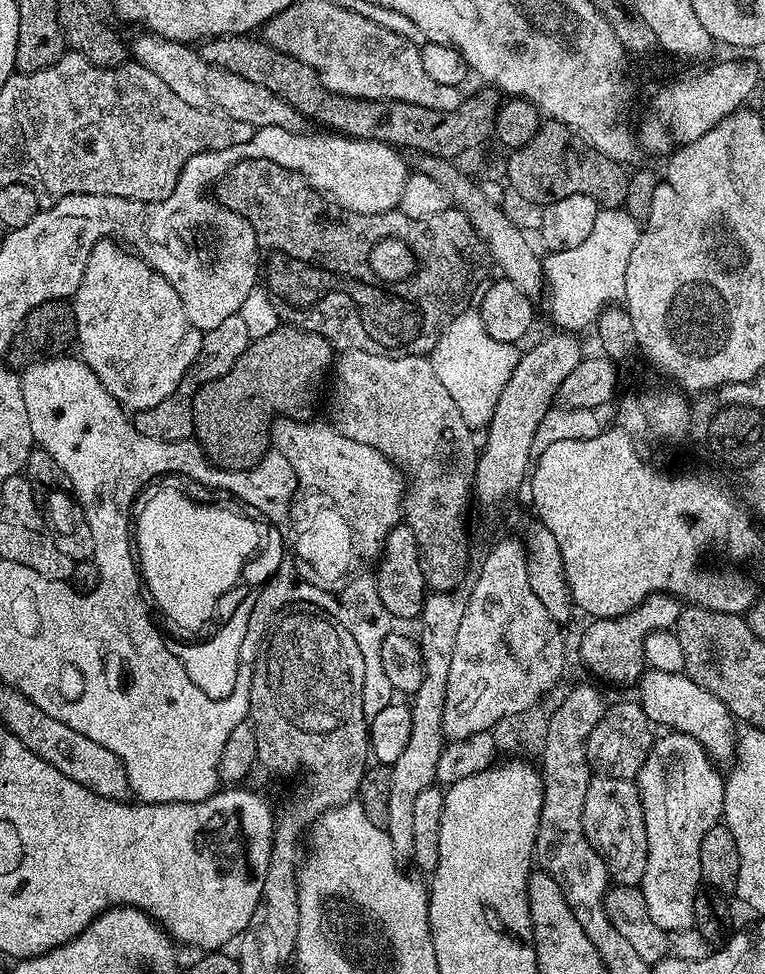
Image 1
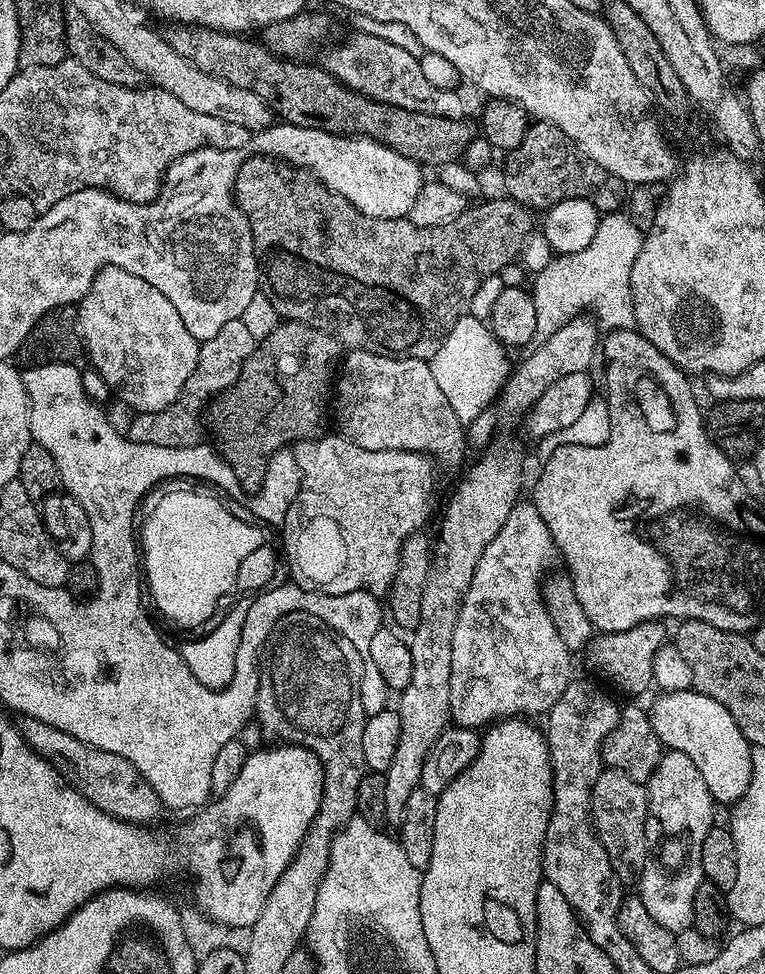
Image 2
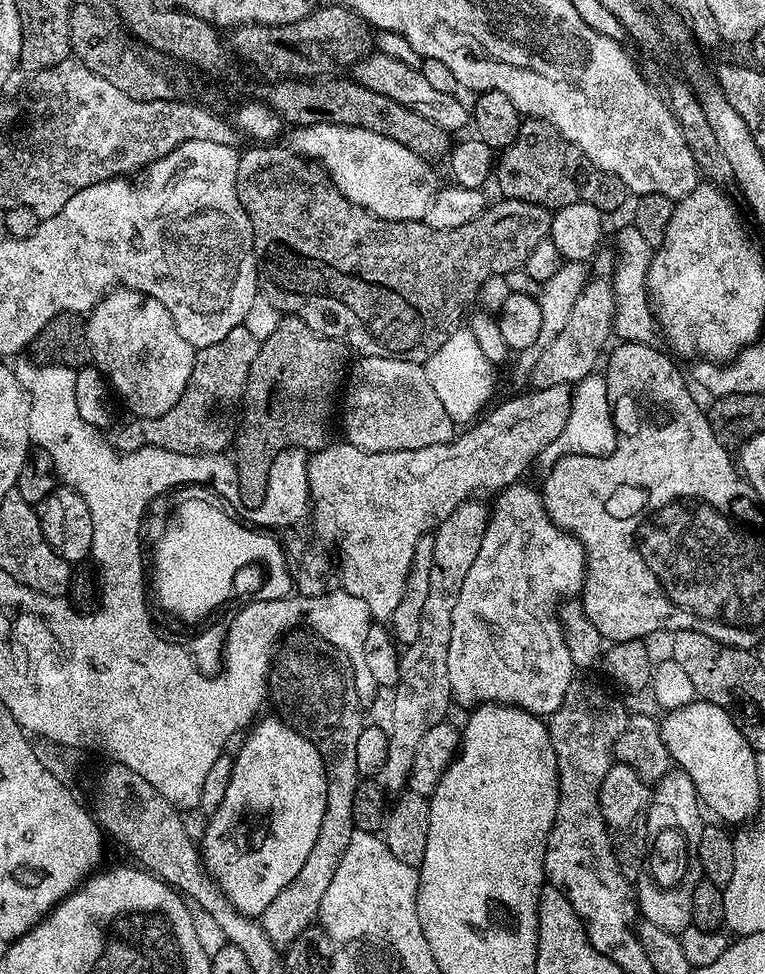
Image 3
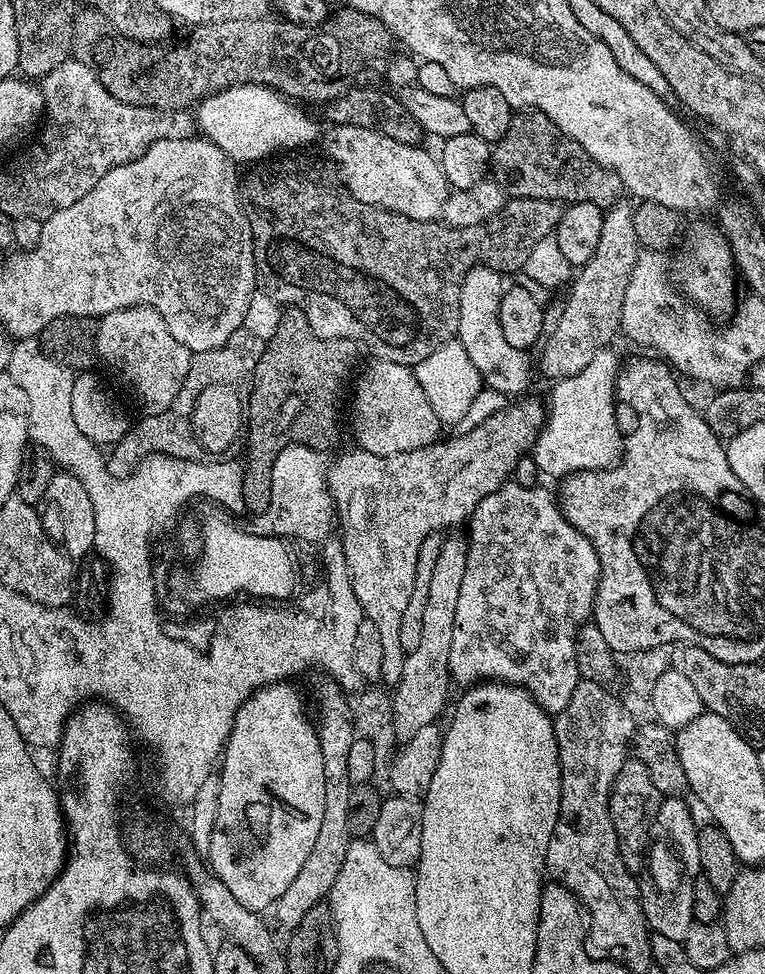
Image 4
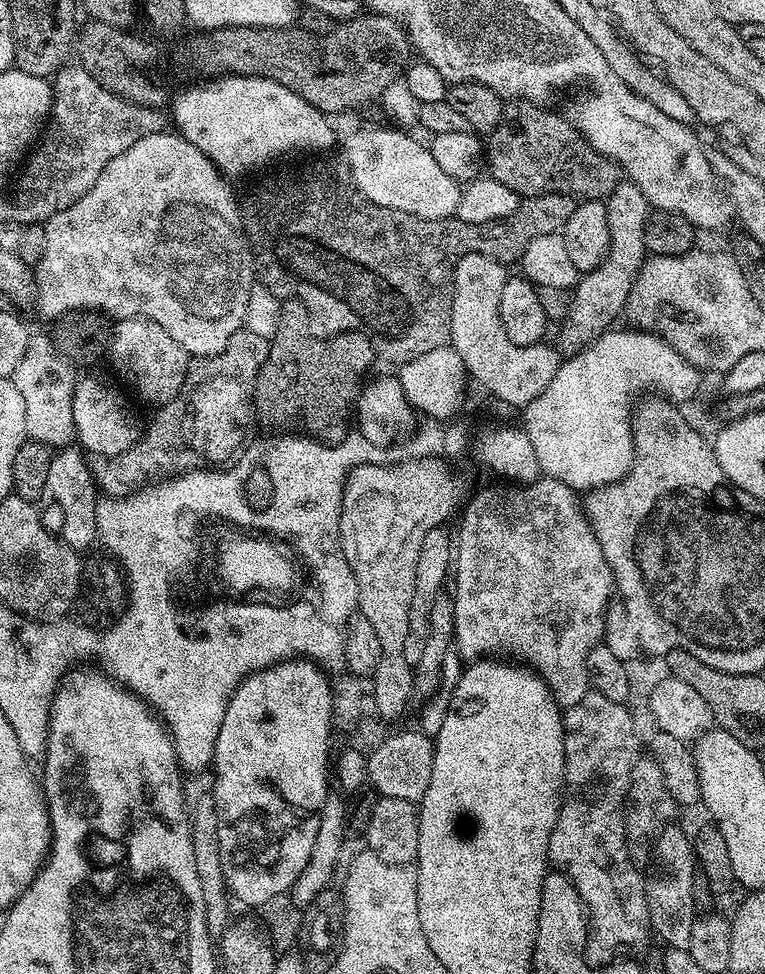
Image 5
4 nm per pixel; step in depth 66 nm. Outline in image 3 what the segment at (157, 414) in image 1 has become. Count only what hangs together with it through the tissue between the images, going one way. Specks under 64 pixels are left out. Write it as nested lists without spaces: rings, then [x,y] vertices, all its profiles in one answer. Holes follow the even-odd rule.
[[[242,326],[230,330],[222,342],[214,342],[214,346],[199,349],[190,382],[186,382],[186,390],[182,398],[178,398],[174,410],[166,410],[166,414],[158,418],[137,416],[129,419],[129,424],[114,436],[115,447],[121,453],[136,452],[140,448],[161,448],[195,456],[223,453],[224,447],[233,443],[232,411],[236,404],[238,408],[243,401],[250,366],[254,366],[259,349],[260,341]]]

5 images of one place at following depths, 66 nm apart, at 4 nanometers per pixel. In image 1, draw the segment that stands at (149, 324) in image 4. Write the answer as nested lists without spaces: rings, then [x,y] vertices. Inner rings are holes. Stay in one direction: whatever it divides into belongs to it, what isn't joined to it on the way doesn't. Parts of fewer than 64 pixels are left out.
[[[115,239],[100,240],[94,245],[82,274],[82,282],[70,303],[76,319],[79,359],[94,370],[100,385],[125,409],[158,406],[158,402],[170,398],[198,358],[202,333],[192,325],[190,318],[186,318],[178,290],[174,290],[174,286],[166,282],[166,278],[155,272],[141,256],[137,256],[135,251],[121,246]]]

